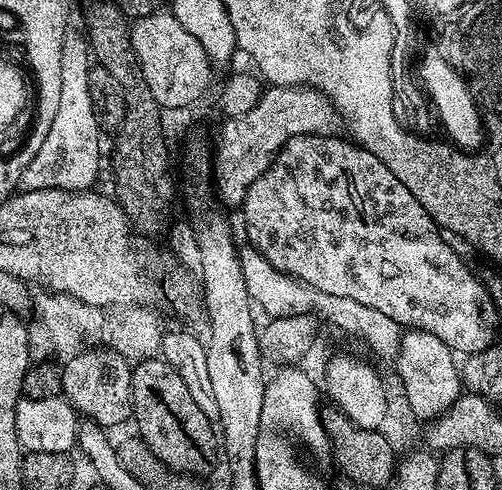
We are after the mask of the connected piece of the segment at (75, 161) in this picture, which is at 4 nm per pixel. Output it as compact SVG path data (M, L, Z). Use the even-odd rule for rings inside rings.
M66 36L63 47L63 87L59 94L59 111L55 123L39 147L39 155L31 159L27 171L23 171L20 188L67 189L89 191L97 181L97 168L101 165L101 139L93 107L91 91L88 89L88 73L91 66L91 50L86 38Z

